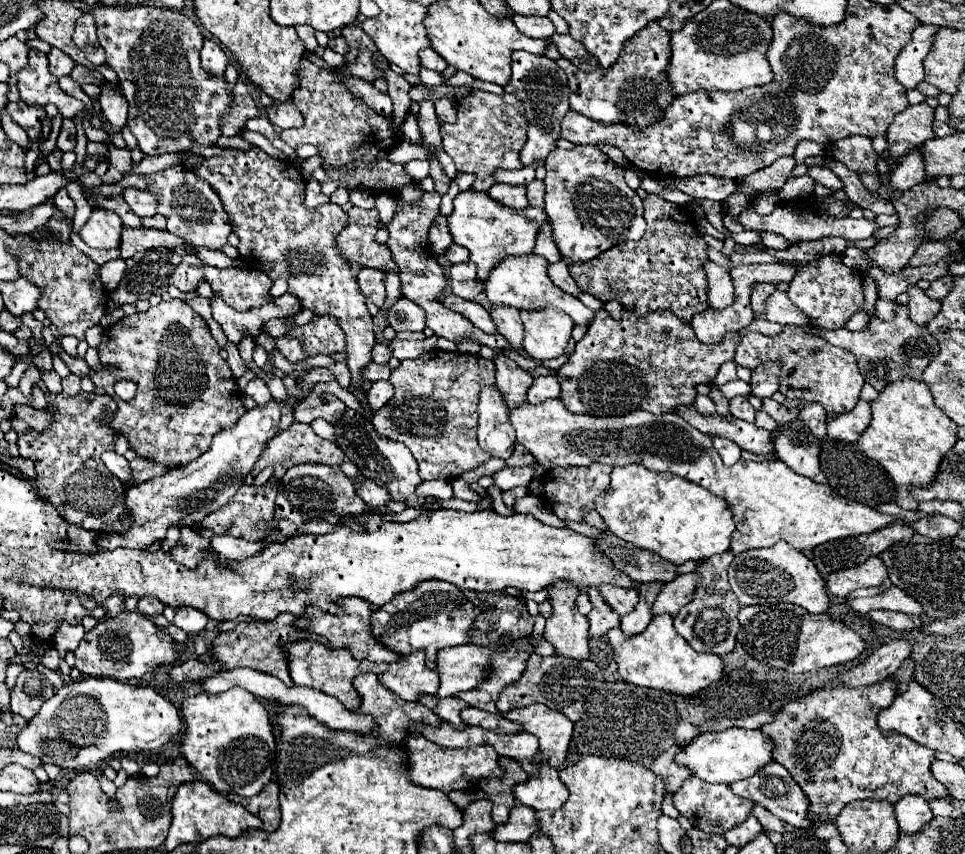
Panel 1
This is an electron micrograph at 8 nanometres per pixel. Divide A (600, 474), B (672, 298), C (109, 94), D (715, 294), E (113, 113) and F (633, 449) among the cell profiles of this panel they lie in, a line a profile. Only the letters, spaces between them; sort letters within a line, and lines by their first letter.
A
B
C E
D
F

